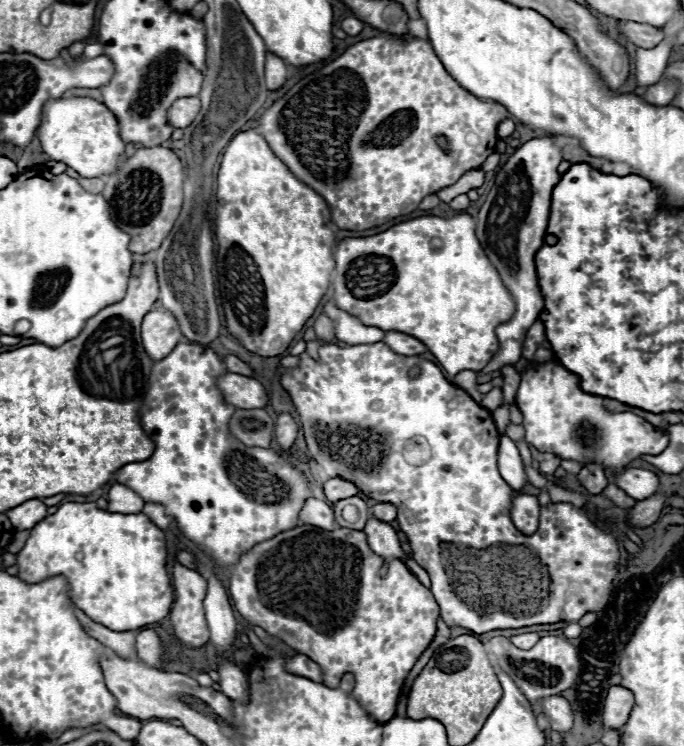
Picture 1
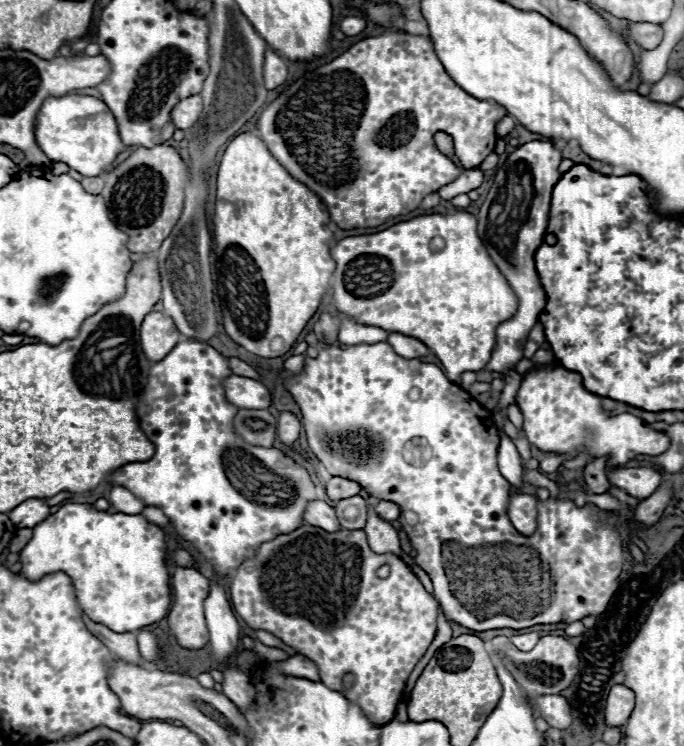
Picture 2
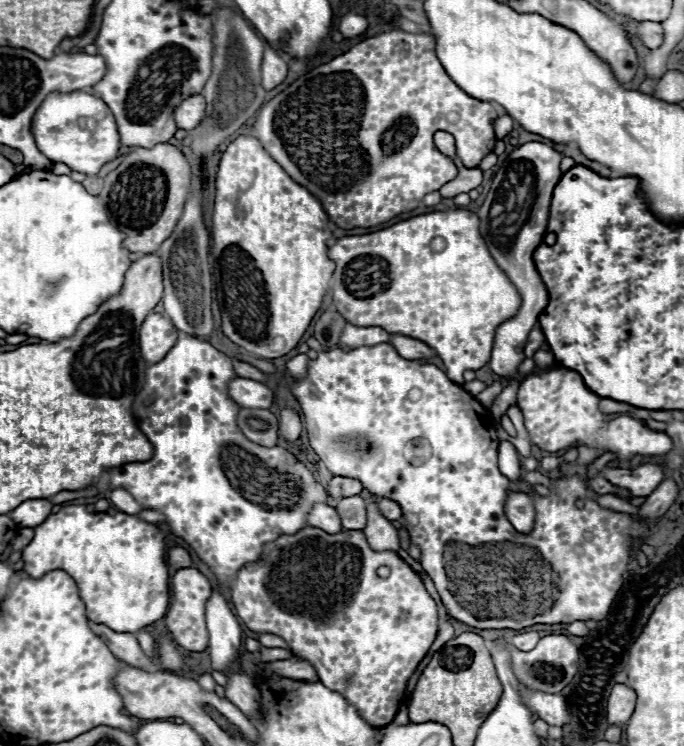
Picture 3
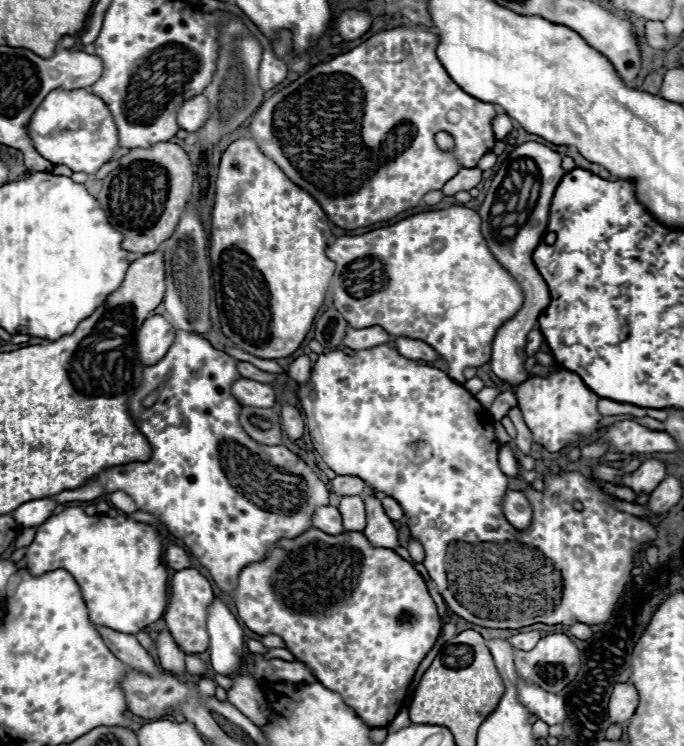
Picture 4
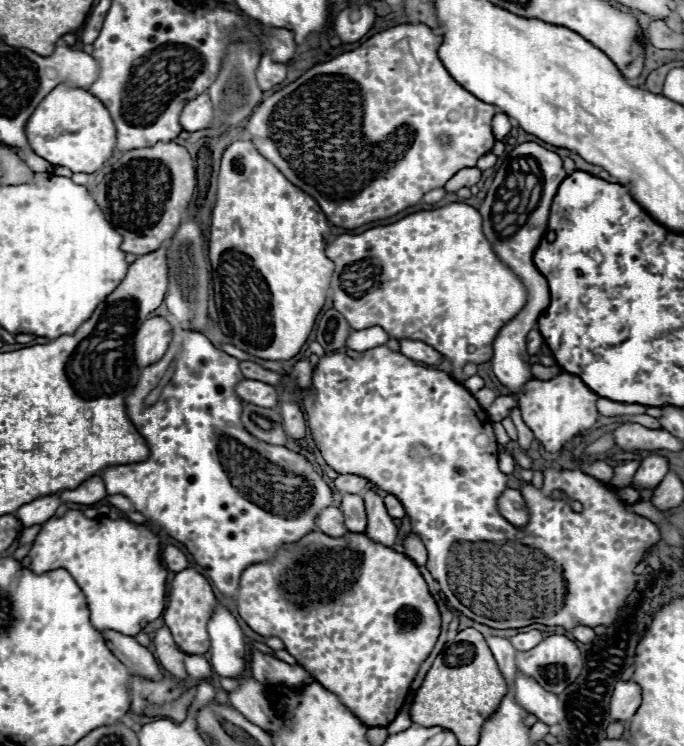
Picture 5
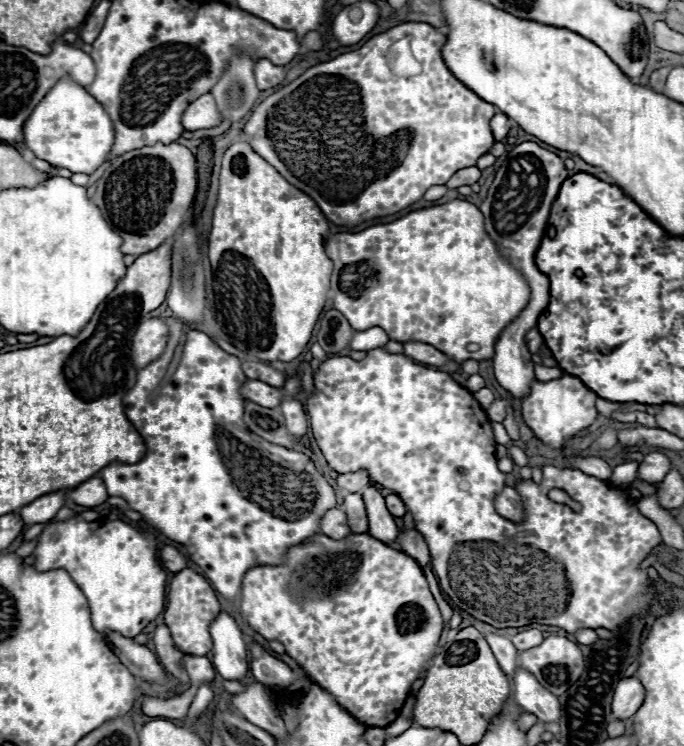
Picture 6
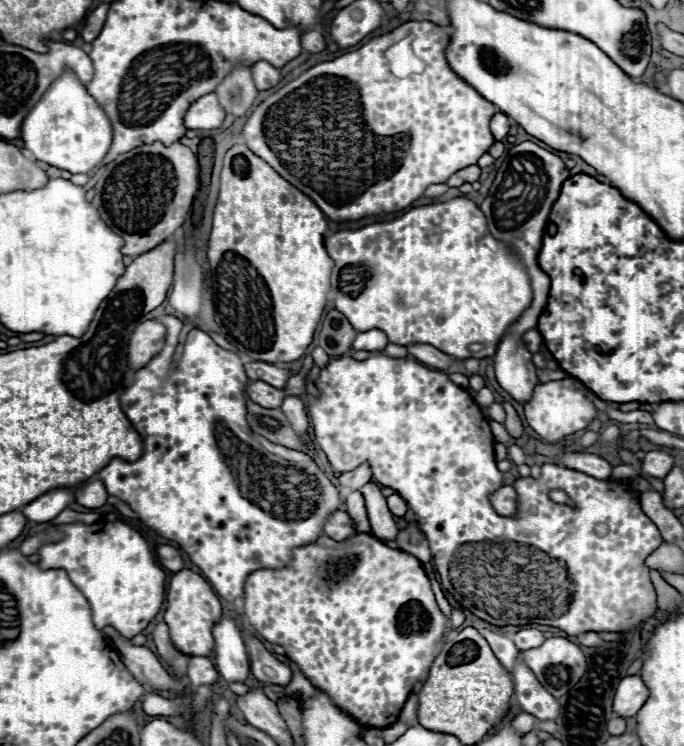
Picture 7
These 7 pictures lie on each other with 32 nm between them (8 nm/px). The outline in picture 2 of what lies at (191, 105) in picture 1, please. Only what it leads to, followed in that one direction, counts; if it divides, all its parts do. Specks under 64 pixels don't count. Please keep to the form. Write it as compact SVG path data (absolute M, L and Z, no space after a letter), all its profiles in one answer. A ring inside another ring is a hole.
M190 96L190 98L180 100L180 102L172 108L170 118L172 118L172 124L174 124L176 128L186 130L186 128L194 126L194 122L196 122L198 116L200 116L200 112L202 112L202 98L200 98L200 96Z

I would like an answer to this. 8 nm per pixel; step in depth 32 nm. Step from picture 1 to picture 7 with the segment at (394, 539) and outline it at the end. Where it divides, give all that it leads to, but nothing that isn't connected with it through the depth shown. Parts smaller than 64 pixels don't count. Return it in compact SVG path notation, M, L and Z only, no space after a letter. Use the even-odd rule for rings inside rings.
M368 482L366 486L360 488L360 492L364 494L364 500L366 500L372 536L378 540L384 540L384 542L394 540L398 534L398 528L396 528L394 516L390 514L388 506L386 506L386 498L380 492L380 486L376 482Z

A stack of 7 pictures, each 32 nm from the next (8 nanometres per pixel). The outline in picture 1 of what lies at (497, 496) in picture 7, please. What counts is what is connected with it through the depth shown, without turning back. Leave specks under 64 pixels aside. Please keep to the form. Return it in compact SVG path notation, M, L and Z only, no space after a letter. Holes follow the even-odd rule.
M528 494L516 496L510 516L512 516L512 522L516 524L516 528L520 532L534 534L536 528L538 528L538 518L540 518L538 498L536 496L528 496Z

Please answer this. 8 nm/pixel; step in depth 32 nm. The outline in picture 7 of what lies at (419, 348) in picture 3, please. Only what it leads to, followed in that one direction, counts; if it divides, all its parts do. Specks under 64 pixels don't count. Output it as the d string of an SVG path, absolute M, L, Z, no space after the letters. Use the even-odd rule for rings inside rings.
M408 344L406 350L408 350L408 356L414 356L418 362L438 368L438 370L448 368L454 362L454 358L450 358L448 354L436 350L434 346L428 346L428 344Z

